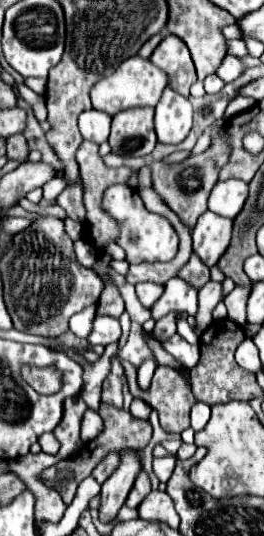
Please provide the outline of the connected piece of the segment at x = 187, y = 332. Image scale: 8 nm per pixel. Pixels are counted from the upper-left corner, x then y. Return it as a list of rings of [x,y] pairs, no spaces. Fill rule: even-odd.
[[[180,318],[177,321],[177,333],[190,344],[196,344],[199,342],[199,338],[185,318]]]

